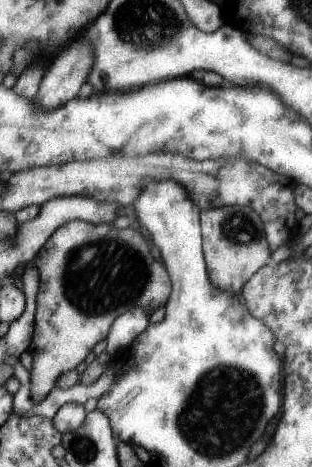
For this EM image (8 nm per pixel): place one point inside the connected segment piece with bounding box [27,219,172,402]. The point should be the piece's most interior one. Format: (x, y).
(81, 260)

